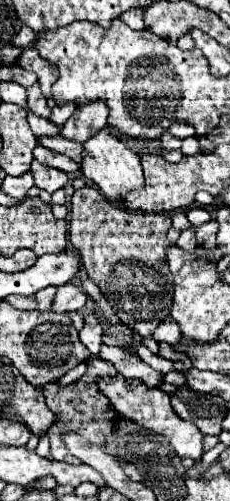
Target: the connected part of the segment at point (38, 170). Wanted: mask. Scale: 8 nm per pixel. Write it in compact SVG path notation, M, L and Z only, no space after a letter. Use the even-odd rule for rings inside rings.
M39 161L31 163L31 173L35 177L35 185L39 189L49 191L49 193L55 193L55 191L63 189L67 185L67 181L69 181L67 173L63 173L59 169L53 169L53 167L45 167Z

